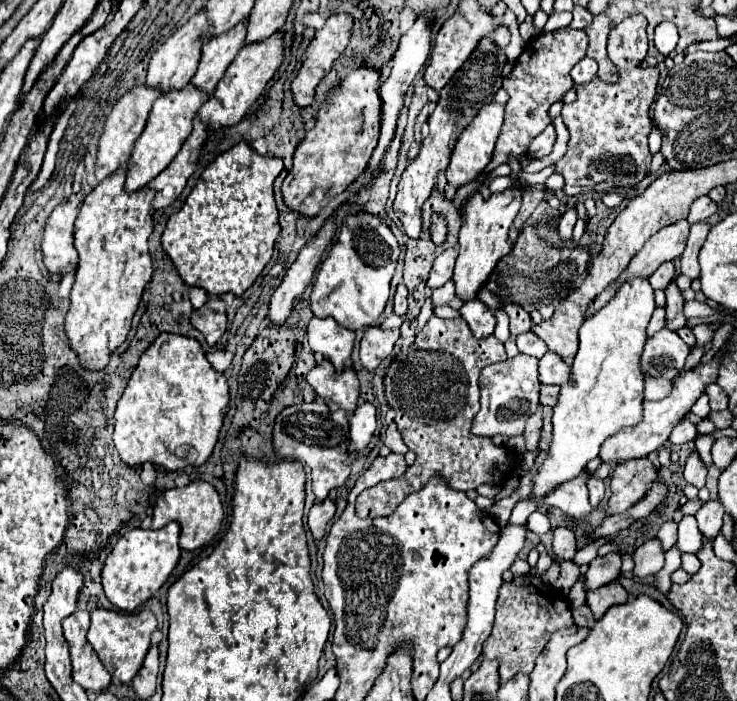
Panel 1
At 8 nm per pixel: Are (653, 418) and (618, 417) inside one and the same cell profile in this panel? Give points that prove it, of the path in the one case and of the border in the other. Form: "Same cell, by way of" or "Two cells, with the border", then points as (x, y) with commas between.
Two cells, with the border (599, 458), (600, 448), (609, 437), (620, 433), (622, 430), (640, 425), (640, 422), (643, 420), (643, 403), (645, 401)

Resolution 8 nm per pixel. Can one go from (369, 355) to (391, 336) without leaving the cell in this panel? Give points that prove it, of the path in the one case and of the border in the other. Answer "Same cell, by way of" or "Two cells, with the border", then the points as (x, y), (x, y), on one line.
Same cell, by way of (381, 348)

